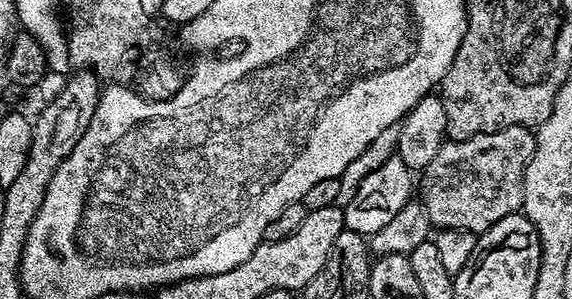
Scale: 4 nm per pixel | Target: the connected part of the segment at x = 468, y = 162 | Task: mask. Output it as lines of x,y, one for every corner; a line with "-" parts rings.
513,125
463,141
443,143
432,163
420,173
420,200
431,226
435,230
463,229
480,234
500,223
500,219
519,212
524,195
522,180
534,154
535,136
533,128

